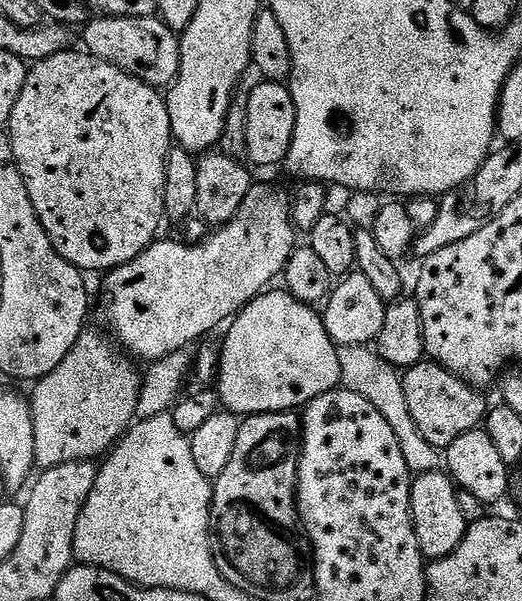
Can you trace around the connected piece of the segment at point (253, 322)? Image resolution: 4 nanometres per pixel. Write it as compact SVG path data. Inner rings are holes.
M271 289L263 292L258 297L246 305L244 309L229 323L230 331L226 334L226 339L220 345L220 365L218 367L218 377L216 379L216 393L218 401L229 413L239 416L249 416L251 414L284 414L304 408L308 403L315 402L318 398L323 398L328 392L339 389L342 377L340 376L340 356L339 347L334 345L334 341L328 336L326 325L322 323L322 315L315 307L306 306L300 300L293 298L285 289Z

